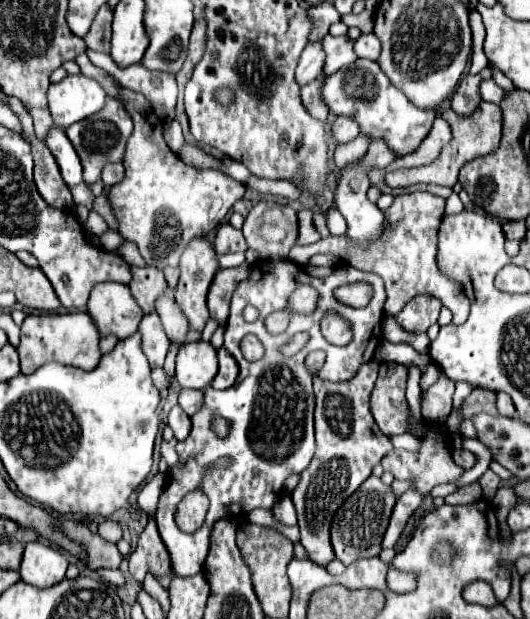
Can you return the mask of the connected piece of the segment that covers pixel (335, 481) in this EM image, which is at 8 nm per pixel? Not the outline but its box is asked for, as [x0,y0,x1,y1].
[293,361,393,565]

